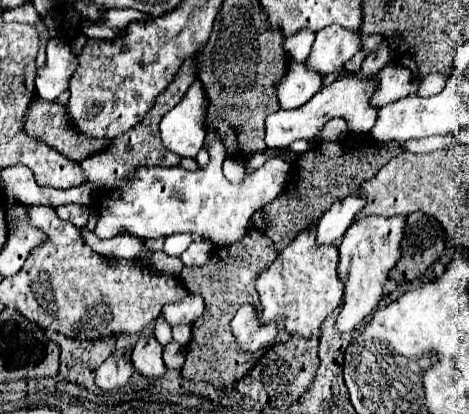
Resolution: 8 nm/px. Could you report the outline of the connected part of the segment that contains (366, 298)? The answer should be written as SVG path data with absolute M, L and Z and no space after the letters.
M364 216L346 230L342 244L338 246L338 276L344 284L344 305L336 320L336 330L340 334L358 330L366 322L366 318L376 312L378 302L384 294L384 282L388 280L388 272L396 266L400 258L404 222L404 216Z

